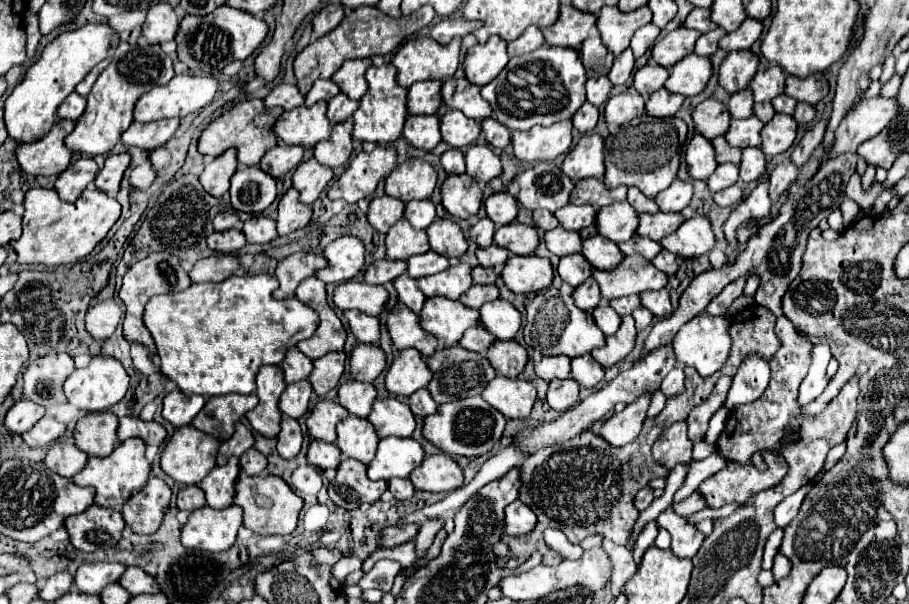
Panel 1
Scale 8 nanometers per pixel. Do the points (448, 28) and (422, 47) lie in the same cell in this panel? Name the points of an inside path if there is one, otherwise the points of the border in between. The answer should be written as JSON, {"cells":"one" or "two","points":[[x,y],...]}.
{"cells":"two","points":[[427,34],[429,37],[432,37],[436,42],[439,42],[443,45],[449,44],[451,41],[453,41],[455,37],[462,37]]}

